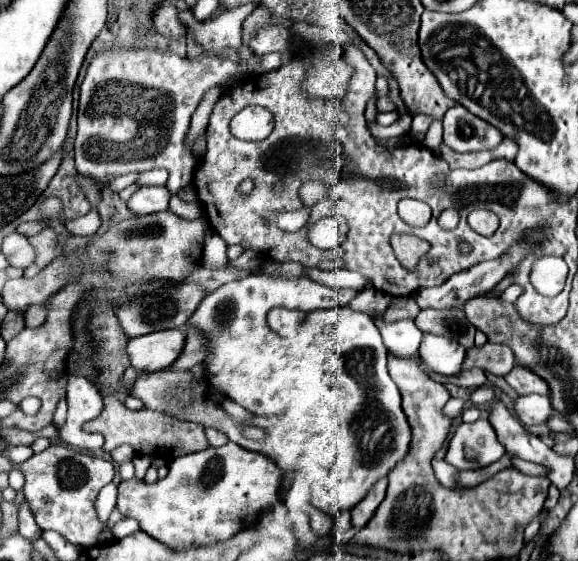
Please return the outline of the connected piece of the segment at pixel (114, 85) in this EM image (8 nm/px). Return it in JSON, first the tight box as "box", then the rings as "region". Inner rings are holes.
{"box":[77,46,247,194],"region":[[[113,46],[97,52],[81,84],[77,172],[105,184],[129,172],[165,168],[169,170],[169,190],[177,194],[193,180],[195,156],[185,150],[183,140],[201,96],[211,86],[227,84],[233,76],[247,72],[247,64],[213,54],[181,58],[169,50],[139,46]]]}

